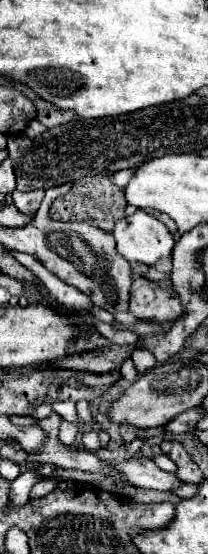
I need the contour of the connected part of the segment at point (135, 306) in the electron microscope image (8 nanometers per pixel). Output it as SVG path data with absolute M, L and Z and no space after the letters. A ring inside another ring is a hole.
M136 278L132 282L130 312L136 318L168 322L180 318L182 302L174 290L160 288L156 282L150 282L146 278Z

